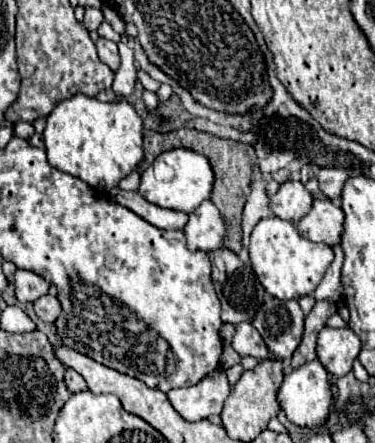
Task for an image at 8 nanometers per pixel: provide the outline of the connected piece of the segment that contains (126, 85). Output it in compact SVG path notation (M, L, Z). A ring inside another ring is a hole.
M119 42L117 46L119 56L121 56L121 66L119 66L117 74L115 74L111 90L117 96L131 96L135 80L137 80L137 76L135 76L137 68L135 68L135 60L133 60L133 50L127 44L123 44L123 42Z

